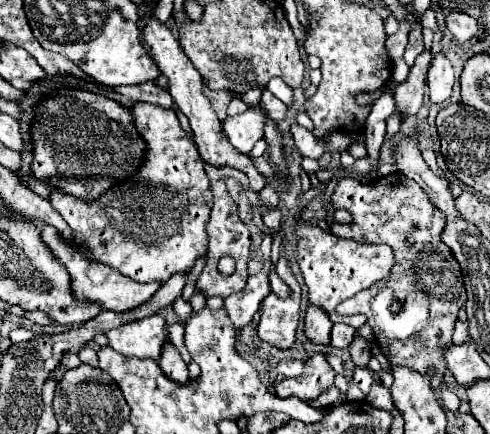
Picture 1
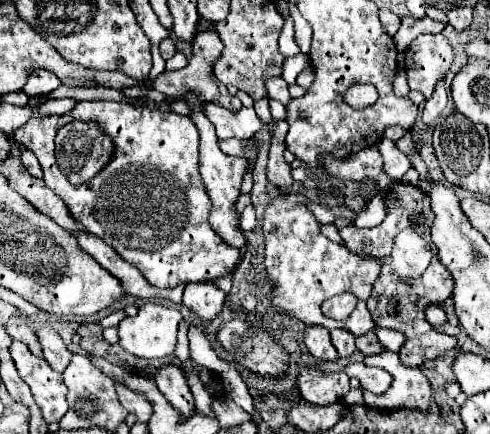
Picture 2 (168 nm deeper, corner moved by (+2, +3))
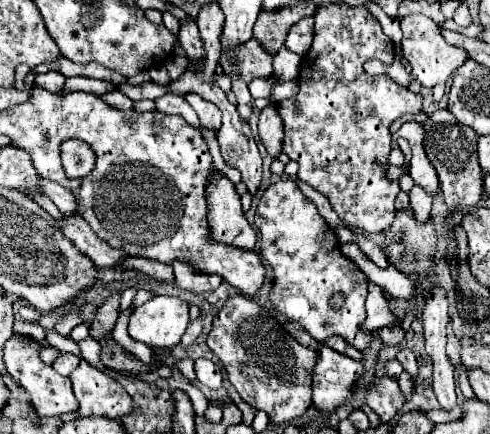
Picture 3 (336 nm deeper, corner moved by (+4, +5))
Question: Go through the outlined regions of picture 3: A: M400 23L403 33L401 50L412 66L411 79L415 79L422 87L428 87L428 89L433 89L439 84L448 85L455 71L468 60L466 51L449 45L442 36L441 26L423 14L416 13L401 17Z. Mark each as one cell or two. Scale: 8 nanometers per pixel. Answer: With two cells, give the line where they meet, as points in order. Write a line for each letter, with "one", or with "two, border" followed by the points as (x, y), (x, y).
A: one

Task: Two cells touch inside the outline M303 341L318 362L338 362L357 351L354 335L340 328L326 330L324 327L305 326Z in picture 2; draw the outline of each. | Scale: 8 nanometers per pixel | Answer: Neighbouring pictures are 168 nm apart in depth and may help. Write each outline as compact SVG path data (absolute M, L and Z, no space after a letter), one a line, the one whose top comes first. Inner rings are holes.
M305 326L303 341L318 362L338 362L341 359L334 348L329 330L324 327Z
M337 328L329 332L334 348L341 358L349 358L357 351L354 335L351 335L349 331Z

